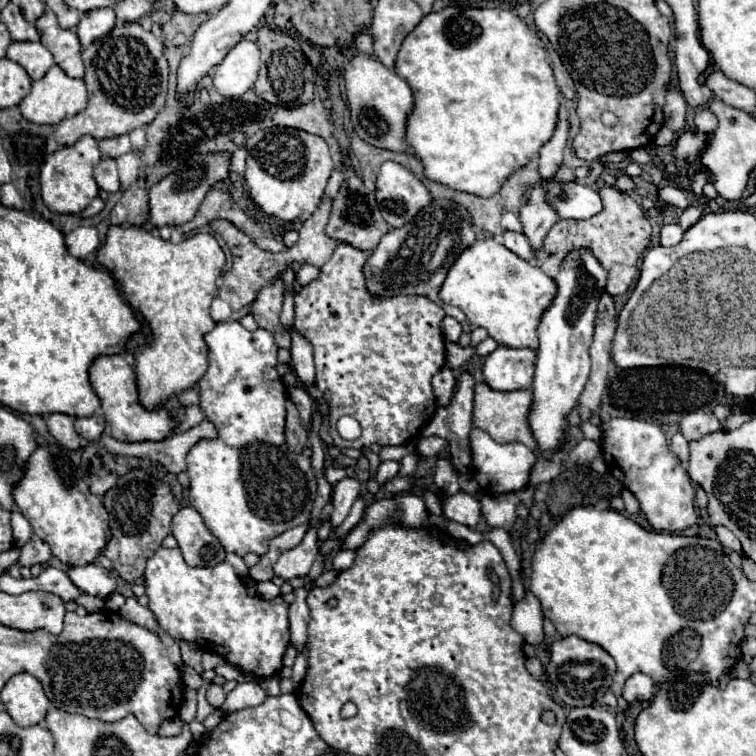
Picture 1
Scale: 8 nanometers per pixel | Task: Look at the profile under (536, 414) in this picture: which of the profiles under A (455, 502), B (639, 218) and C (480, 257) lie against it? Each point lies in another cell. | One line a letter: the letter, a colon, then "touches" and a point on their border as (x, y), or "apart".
A: apart
B: touches (596, 258)
C: touches (544, 310)

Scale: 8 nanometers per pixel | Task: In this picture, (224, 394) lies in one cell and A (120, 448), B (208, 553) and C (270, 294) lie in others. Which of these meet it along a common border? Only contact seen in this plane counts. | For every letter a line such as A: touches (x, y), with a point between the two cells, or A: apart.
A: touches (200, 438)
B: touches (207, 526)
C: touches (272, 335)

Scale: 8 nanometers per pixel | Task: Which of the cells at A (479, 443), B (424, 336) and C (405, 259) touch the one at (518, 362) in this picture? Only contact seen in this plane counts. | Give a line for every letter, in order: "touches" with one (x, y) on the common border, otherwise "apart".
A: apart
B: apart
C: apart

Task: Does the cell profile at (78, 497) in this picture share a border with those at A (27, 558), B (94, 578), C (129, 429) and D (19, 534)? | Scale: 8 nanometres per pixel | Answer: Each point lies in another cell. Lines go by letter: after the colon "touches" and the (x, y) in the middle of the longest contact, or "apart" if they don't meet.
A: touches (44, 542)
B: touches (83, 564)
C: apart
D: touches (26, 519)

